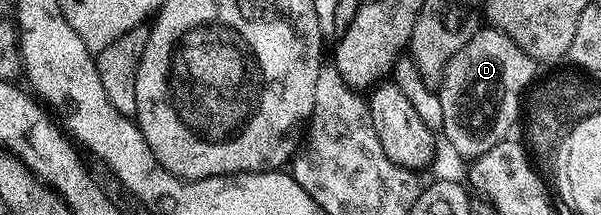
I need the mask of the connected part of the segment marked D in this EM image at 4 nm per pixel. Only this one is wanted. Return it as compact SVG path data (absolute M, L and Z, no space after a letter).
M491 27L477 28L466 47L450 59L438 92L444 124L442 136L458 156L481 157L511 134L508 132L520 113L520 105L522 109L522 98L529 88L528 65L530 58L526 51L522 51L514 39Z

